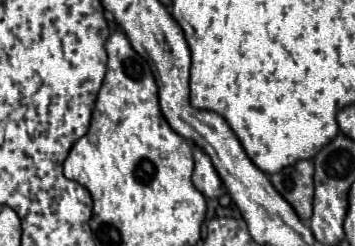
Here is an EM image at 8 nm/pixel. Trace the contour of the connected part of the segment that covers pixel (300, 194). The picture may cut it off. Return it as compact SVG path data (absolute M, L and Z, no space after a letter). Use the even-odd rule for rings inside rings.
M297 161L269 179L281 197L295 209L303 223L309 223L313 211L314 166L311 161Z

